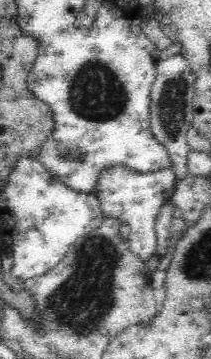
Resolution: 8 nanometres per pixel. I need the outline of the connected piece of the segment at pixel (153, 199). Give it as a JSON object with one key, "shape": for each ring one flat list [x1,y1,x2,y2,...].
{"shape":[[170,167,153,174,132,173,128,169,109,169,101,175,99,187,95,189,97,198,101,200,103,219,107,216,119,218,121,223,130,227,128,242,131,251,143,260,149,260,157,252,157,230,155,221,164,201,170,199,177,181,173,169]]}

